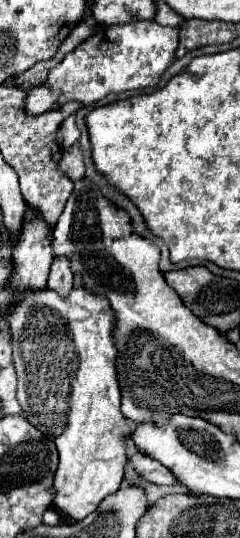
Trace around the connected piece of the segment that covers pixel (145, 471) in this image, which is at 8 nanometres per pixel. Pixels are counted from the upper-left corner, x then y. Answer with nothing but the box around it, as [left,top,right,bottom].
[128,452,176,484]

